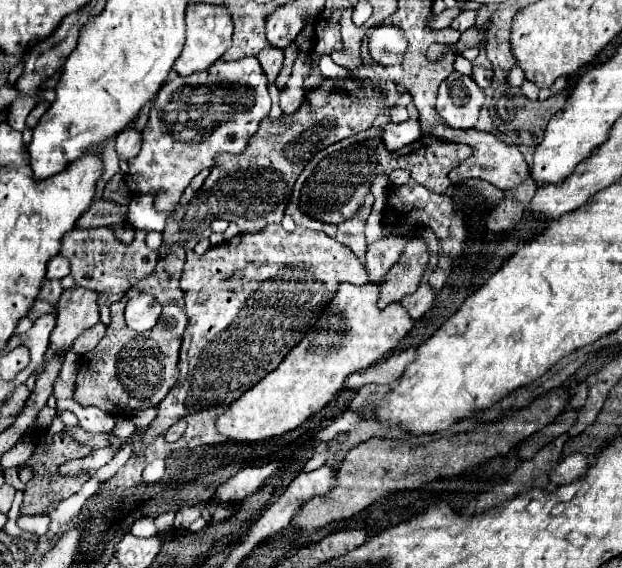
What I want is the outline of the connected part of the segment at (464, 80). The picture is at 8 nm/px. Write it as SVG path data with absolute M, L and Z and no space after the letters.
M453 71L439 85L435 111L453 129L473 129L479 119L483 101L485 101L485 95L477 87L473 77Z

